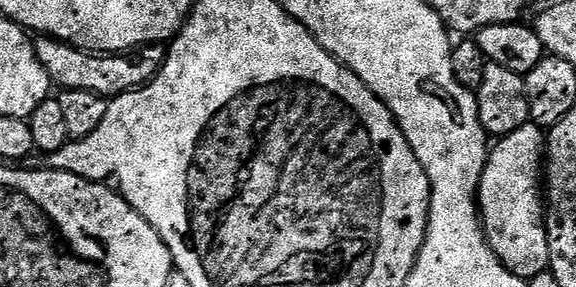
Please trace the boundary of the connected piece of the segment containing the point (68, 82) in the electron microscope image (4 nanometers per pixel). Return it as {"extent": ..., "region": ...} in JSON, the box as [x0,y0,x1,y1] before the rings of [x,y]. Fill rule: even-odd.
{"extent":[34,37,167,101],"region":[[[49,37],[35,38],[34,48],[36,57],[40,57],[40,65],[44,65],[44,73],[48,73],[50,82],[55,88],[87,91],[93,95],[100,95],[107,101],[113,99],[115,95],[123,95],[151,83],[160,73],[167,53],[167,48],[160,43],[135,47],[129,54],[87,53],[70,43],[62,43]]]}

